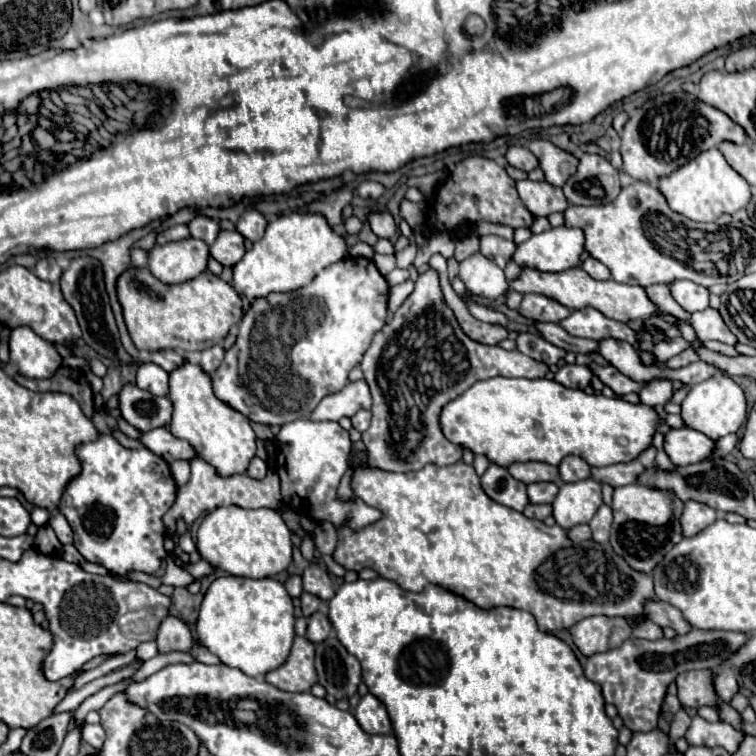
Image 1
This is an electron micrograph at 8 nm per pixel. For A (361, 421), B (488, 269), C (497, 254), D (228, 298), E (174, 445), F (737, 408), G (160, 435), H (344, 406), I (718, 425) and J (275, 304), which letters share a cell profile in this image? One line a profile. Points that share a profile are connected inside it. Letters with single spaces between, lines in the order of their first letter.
A
B
C
D
E G
F I
H
J

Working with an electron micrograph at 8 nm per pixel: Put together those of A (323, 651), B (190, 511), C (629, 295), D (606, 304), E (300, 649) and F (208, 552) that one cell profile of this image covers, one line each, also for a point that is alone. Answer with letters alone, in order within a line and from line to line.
A
B
C D
E
F

